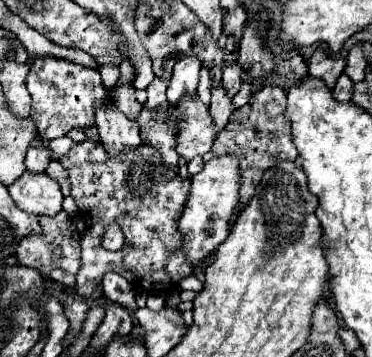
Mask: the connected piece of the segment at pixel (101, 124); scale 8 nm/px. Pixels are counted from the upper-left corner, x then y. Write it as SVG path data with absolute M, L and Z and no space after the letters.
M114 103L96 109L96 127L102 145L108 149L108 157L122 153L126 147L138 147L142 141L138 123L128 121Z

